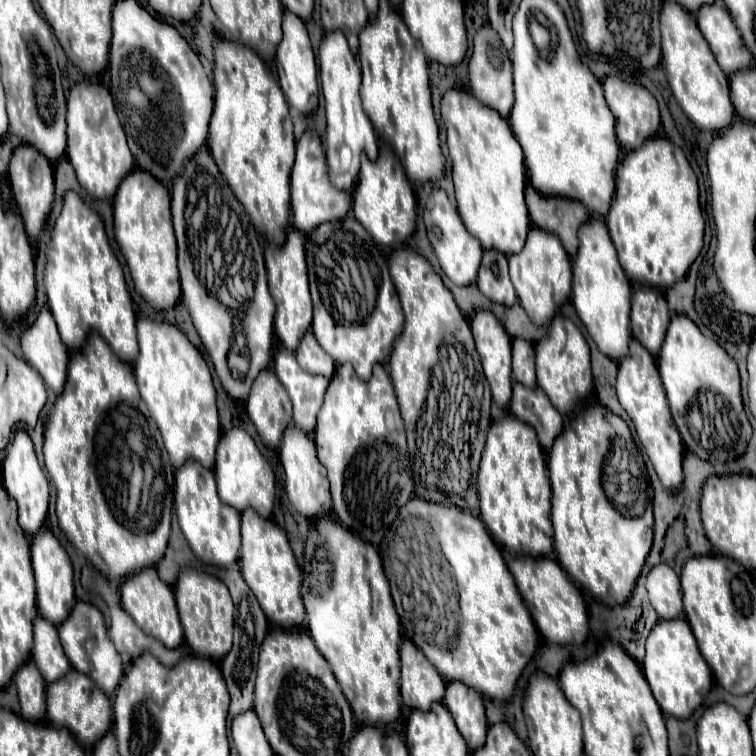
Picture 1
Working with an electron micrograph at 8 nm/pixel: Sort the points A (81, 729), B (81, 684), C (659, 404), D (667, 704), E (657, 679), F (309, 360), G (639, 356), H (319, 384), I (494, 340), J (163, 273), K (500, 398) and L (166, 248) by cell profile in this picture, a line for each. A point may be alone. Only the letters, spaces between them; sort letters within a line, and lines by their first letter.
A B
C G
D E
F
H
I K
J L

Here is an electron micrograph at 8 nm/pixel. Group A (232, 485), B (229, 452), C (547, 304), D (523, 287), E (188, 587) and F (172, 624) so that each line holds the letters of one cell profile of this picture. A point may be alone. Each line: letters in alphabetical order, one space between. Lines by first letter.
A B
C D
E
F

